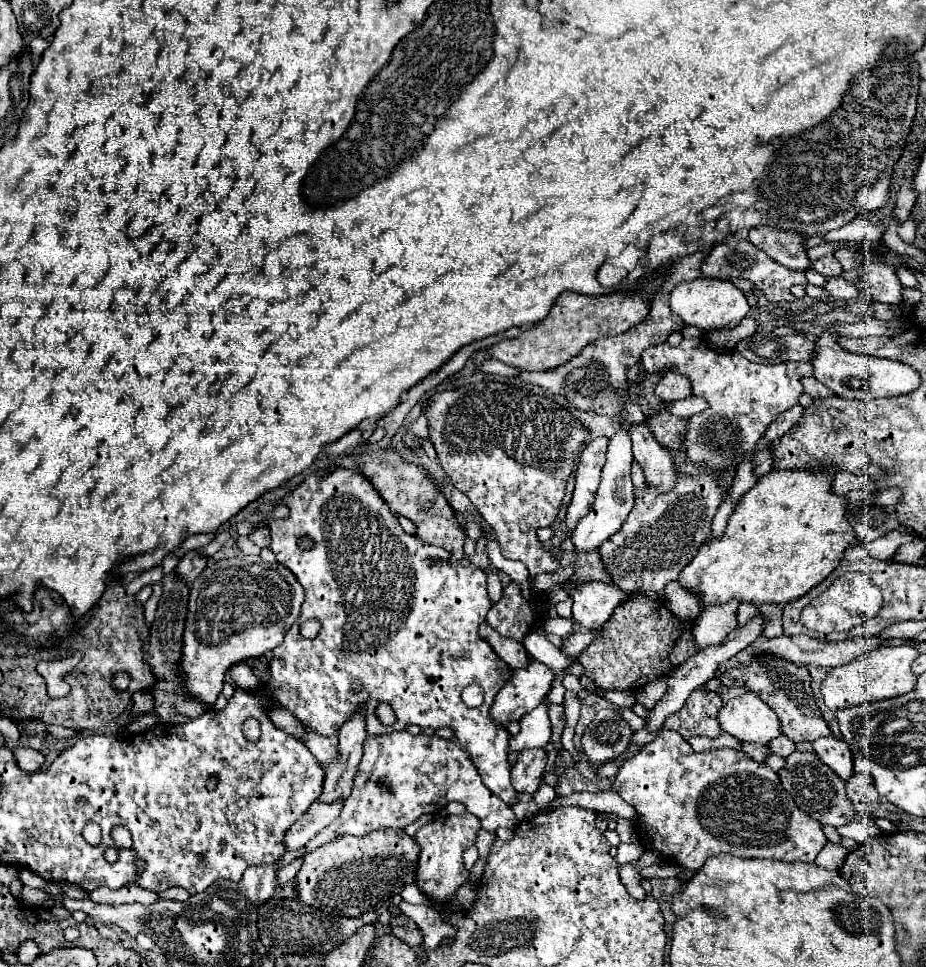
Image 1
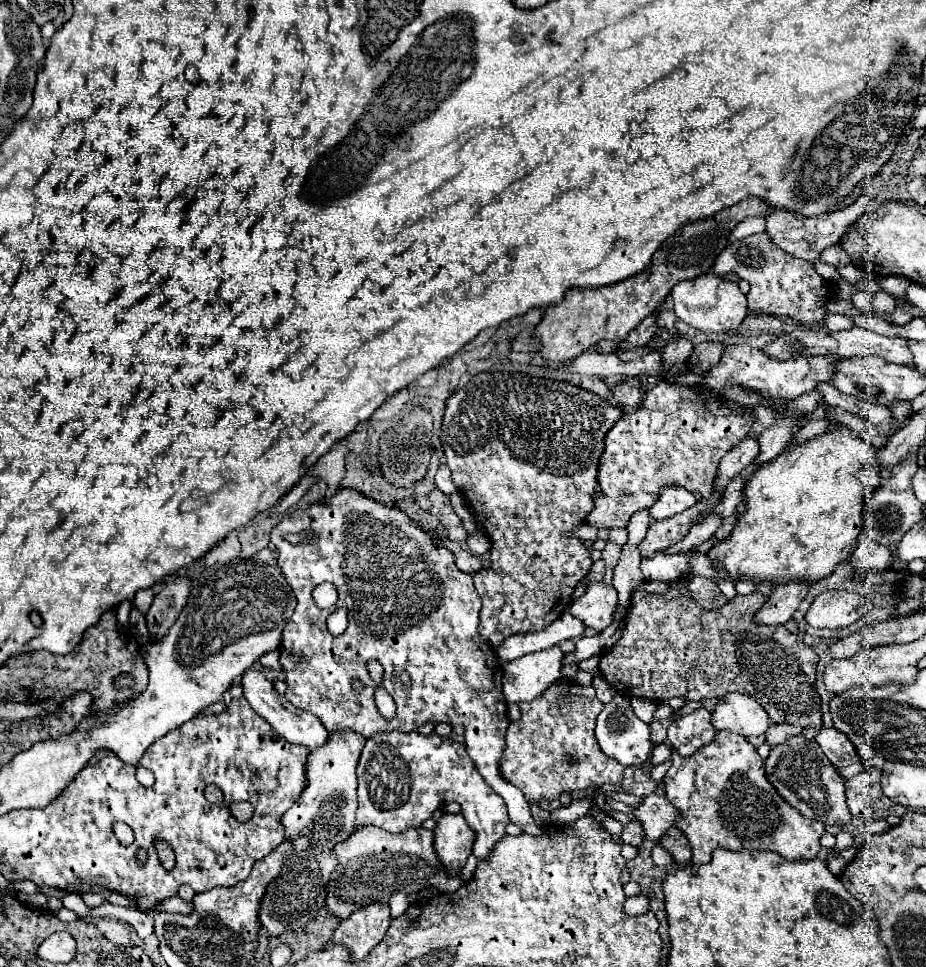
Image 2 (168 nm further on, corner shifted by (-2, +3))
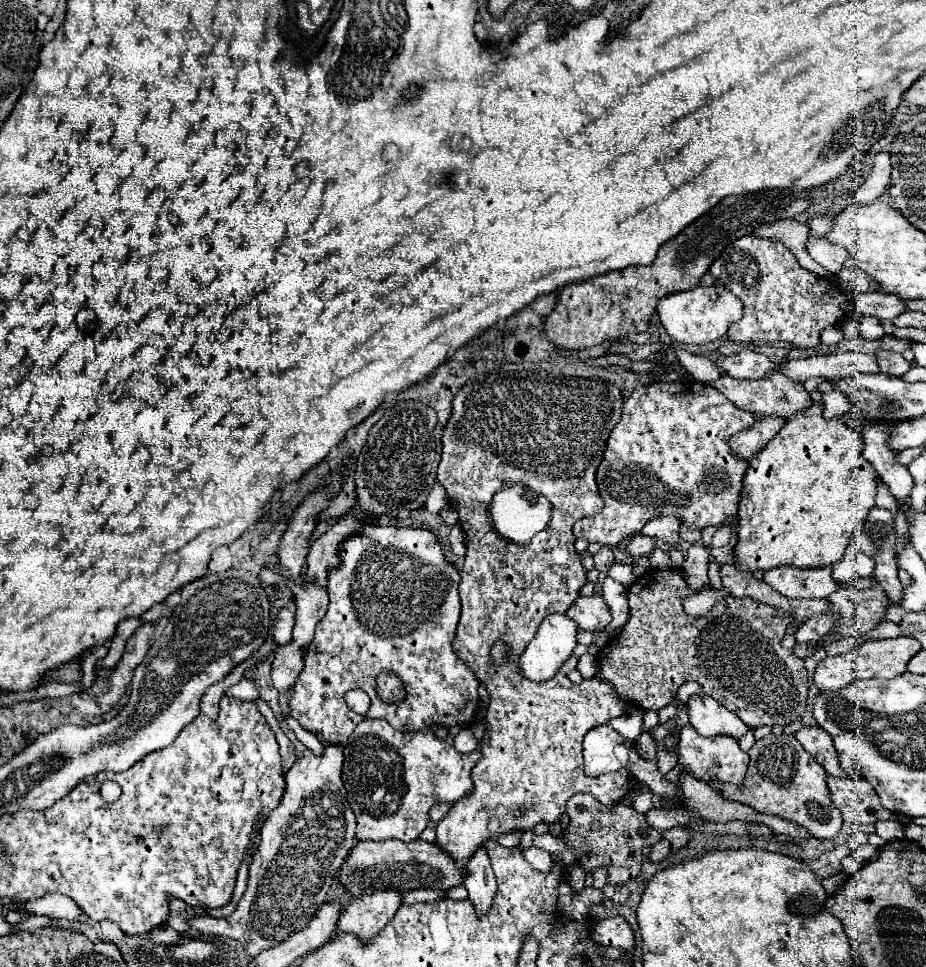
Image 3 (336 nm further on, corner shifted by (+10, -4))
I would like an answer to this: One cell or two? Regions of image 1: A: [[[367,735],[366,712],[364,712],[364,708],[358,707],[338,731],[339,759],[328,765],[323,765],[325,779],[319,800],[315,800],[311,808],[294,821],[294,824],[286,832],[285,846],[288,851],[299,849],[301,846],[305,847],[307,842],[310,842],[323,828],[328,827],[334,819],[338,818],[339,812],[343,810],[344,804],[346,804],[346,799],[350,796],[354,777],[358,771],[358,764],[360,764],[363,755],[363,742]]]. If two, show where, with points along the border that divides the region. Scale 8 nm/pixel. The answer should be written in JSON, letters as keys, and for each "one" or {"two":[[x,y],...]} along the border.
{"A":{"two":[[345,799],[337,798],[331,802],[319,800]]}}

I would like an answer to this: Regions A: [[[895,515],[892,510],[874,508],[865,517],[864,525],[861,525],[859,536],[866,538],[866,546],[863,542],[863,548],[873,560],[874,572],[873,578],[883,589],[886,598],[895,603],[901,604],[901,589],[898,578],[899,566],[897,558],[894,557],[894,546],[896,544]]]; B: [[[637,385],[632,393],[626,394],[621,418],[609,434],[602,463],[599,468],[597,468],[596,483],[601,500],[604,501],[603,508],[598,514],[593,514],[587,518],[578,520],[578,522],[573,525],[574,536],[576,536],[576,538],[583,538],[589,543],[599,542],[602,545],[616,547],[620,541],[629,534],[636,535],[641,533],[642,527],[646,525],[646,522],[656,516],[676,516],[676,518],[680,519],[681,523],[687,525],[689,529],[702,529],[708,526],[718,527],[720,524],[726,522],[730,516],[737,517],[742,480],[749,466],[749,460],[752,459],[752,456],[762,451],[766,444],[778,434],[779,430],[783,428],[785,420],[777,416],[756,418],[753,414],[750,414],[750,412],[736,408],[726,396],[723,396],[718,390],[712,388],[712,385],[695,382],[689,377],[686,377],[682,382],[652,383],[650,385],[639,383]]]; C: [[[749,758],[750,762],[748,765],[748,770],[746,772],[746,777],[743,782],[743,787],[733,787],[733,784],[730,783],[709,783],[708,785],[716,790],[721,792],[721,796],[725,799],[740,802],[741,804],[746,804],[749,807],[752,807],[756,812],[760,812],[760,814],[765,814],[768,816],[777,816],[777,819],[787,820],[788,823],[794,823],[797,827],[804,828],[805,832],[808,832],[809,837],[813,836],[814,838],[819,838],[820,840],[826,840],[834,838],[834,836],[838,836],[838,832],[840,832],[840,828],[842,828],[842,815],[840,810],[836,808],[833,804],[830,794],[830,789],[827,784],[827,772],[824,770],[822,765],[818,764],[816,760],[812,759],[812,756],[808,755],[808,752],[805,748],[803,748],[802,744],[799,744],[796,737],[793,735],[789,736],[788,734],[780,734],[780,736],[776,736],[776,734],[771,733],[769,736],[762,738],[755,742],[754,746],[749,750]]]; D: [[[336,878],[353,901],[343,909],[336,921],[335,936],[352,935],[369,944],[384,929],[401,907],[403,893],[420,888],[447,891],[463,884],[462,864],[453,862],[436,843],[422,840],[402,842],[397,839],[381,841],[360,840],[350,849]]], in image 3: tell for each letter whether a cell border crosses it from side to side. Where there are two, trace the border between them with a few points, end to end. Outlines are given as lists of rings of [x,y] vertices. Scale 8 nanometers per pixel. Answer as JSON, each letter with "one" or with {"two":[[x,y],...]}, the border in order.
{"A":"one","B":{"two":[[756,418],[749,427],[739,429],[728,440],[728,446],[731,451],[748,461]]},"C":"one","D":{"two":[[402,893],[393,889],[384,889],[353,899]]}}

